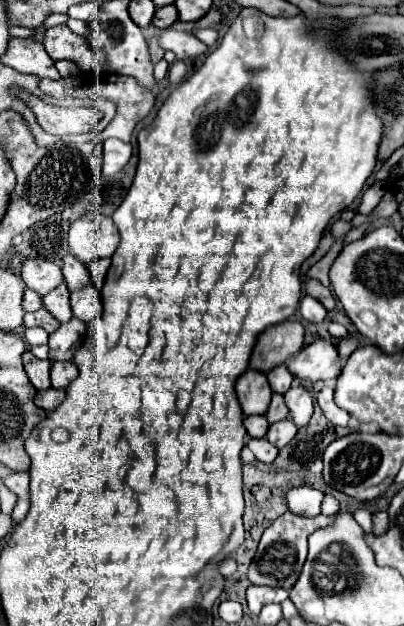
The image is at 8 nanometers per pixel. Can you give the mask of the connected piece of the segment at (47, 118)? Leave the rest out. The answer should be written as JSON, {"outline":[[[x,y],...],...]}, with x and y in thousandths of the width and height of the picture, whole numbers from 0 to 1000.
{"outline":[[[47,147],[52,157],[67,160],[67,166],[82,173],[97,198],[111,204],[121,214],[161,217],[161,214],[200,214],[200,211],[225,211],[230,201],[255,188],[255,179],[240,173],[220,169],[196,169],[196,173],[166,173],[166,169],[131,169],[111,166],[106,160],[72,153],[62,147]]]}

